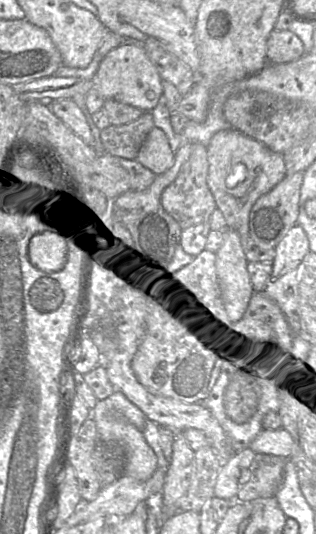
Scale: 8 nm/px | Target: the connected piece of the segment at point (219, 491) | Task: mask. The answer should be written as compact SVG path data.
M247 446L223 463L215 486L215 496L235 500L244 484L250 479L251 466L256 452Z

